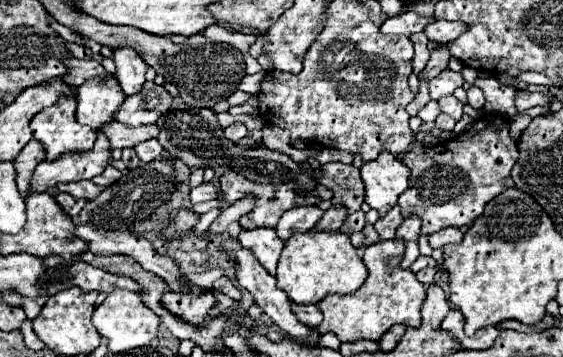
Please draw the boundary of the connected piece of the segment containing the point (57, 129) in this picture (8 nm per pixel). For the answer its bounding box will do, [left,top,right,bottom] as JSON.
[30,90,96,160]

